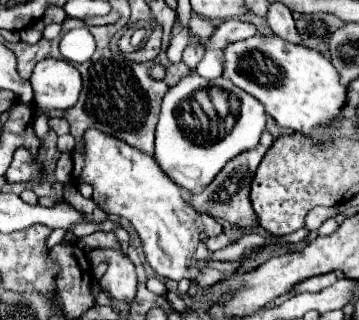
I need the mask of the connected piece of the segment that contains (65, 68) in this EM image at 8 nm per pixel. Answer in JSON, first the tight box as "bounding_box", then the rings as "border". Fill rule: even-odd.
{"bounding_box":[30,58,82,140],"border":[[[46,58],[36,64],[30,82],[34,88],[34,102],[40,110],[40,116],[36,116],[36,120],[34,120],[34,132],[42,140],[48,134],[48,118],[50,118],[48,112],[56,110],[56,108],[72,108],[72,104],[76,104],[80,90],[82,90],[82,76],[70,62]]]}

